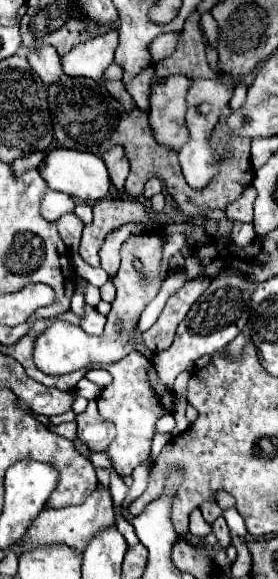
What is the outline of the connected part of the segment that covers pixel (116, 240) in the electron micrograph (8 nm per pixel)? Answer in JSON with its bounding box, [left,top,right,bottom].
[100,225,146,279]

